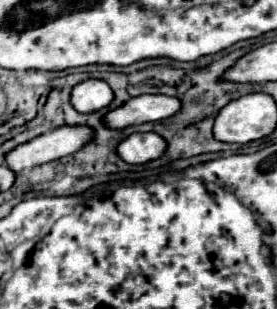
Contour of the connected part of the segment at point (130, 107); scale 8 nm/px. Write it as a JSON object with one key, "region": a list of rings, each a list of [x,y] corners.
{"region":[[[142,94],[130,98],[124,106],[106,114],[106,124],[110,128],[126,128],[144,122],[158,122],[180,112],[182,102],[176,96],[162,94]]]}

